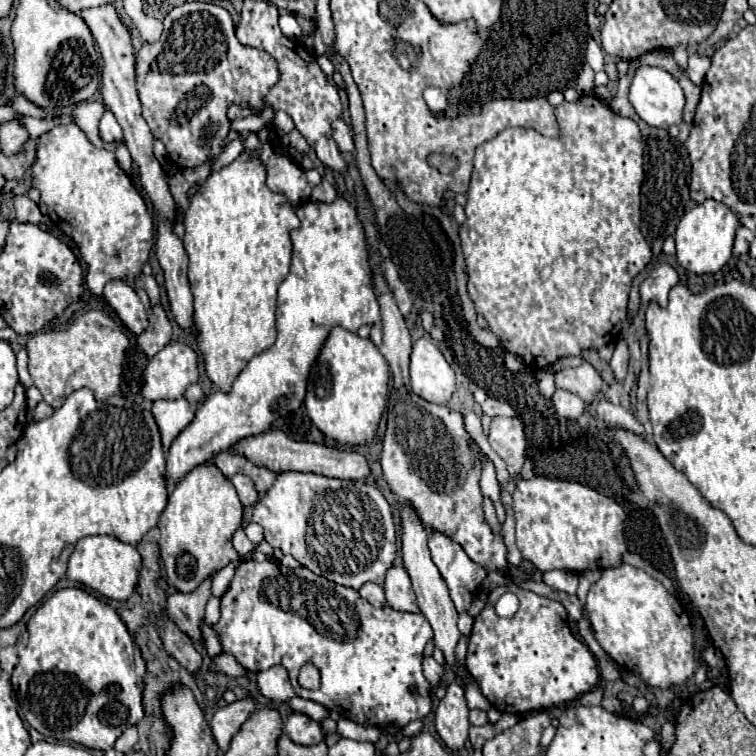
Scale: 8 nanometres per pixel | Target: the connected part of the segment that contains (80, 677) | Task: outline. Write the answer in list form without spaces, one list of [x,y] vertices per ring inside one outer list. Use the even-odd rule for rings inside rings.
[[[68,587],[68,589],[58,589],[56,593],[52,593],[38,609],[36,613],[30,617],[26,630],[20,635],[17,648],[20,649],[18,653],[18,665],[14,667],[14,673],[12,673],[12,685],[16,687],[16,695],[18,695],[18,703],[20,703],[20,717],[24,721],[30,723],[30,727],[34,727],[36,731],[40,731],[42,735],[46,737],[54,737],[58,741],[76,741],[76,743],[82,743],[90,749],[98,749],[98,751],[106,751],[114,745],[114,741],[122,735],[122,731],[130,725],[136,725],[142,717],[144,717],[144,709],[142,709],[142,689],[144,689],[144,673],[146,673],[146,665],[144,665],[144,659],[132,639],[132,635],[128,633],[126,625],[122,623],[122,619],[118,617],[118,613],[102,603],[100,599],[96,599],[94,595],[86,593],[84,589],[78,589],[78,587]],[[40,647],[44,649],[44,667],[42,667],[42,675],[40,675]]]

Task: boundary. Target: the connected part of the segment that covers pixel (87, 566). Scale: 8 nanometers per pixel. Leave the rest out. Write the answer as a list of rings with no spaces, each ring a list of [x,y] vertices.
[[[94,535],[94,537],[84,537],[76,543],[68,559],[66,577],[70,581],[82,583],[84,587],[108,599],[128,599],[136,589],[138,569],[140,569],[140,553],[136,551],[134,545],[122,543],[110,535]]]

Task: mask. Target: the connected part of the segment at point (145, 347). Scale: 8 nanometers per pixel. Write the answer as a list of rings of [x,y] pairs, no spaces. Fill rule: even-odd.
[[[156,305],[152,309],[146,333],[138,337],[138,347],[148,355],[148,359],[152,359],[152,355],[156,355],[170,343],[170,337],[172,337],[172,325],[166,317],[166,311],[160,305]]]

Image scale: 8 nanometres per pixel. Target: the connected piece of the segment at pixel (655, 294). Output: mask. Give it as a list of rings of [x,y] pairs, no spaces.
[[[662,263],[650,271],[650,275],[640,285],[642,301],[658,301],[658,305],[668,305],[668,291],[678,283],[678,273],[670,263]]]

